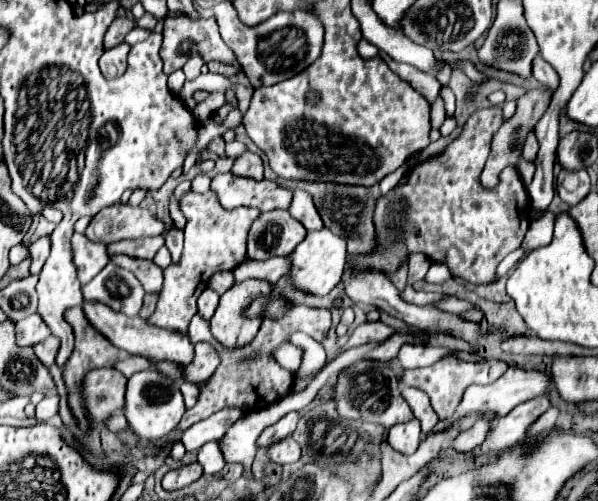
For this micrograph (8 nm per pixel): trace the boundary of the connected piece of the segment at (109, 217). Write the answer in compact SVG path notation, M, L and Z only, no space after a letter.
M112 204L102 208L86 228L86 236L92 242L112 244L118 240L138 240L146 236L164 234L164 224L152 216L146 208L130 204Z

